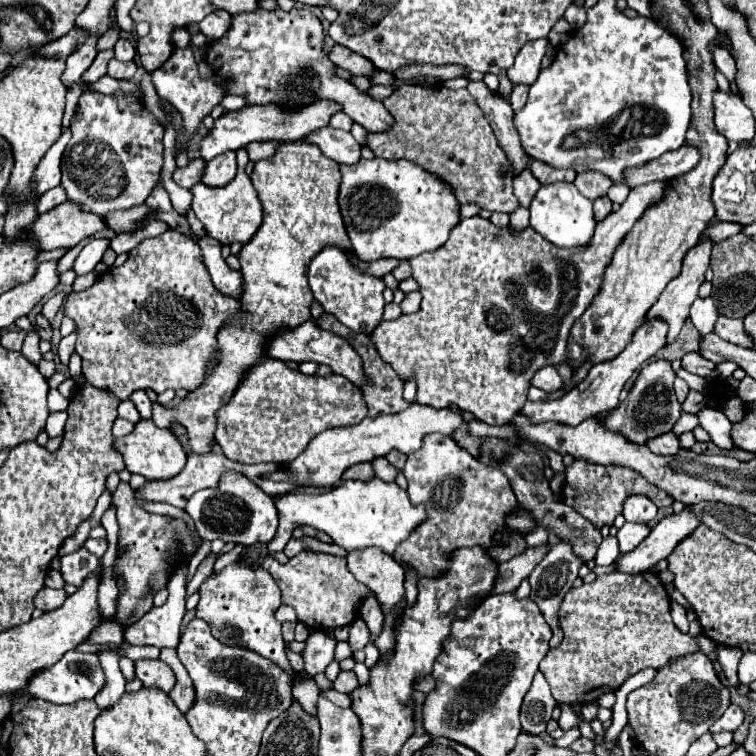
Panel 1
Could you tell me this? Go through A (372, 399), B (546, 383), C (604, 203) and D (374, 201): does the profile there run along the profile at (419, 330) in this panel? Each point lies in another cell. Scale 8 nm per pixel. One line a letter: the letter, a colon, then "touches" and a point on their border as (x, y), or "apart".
A: touches (385, 359)
B: touches (537, 370)
C: touches (605, 216)
D: touches (439, 246)

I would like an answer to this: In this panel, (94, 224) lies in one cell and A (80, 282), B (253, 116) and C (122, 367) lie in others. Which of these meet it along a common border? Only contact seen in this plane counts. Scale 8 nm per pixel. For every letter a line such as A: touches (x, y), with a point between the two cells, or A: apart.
A: apart
B: apart
C: apart

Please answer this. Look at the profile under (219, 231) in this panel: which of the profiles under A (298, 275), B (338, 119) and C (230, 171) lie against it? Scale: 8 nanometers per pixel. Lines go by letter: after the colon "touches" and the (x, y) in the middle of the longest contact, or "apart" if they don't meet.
A: touches (261, 208)
B: apart
C: touches (227, 182)

